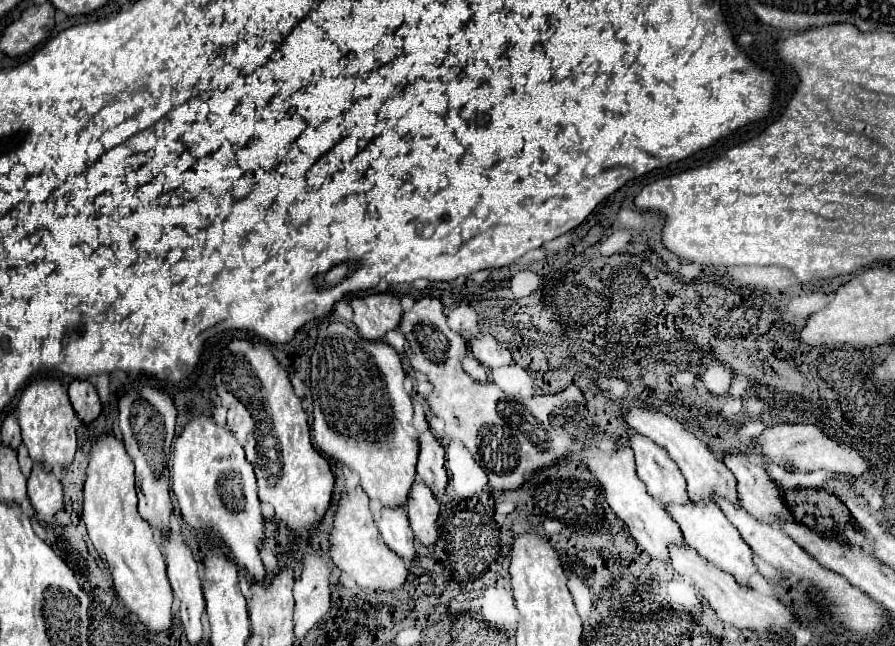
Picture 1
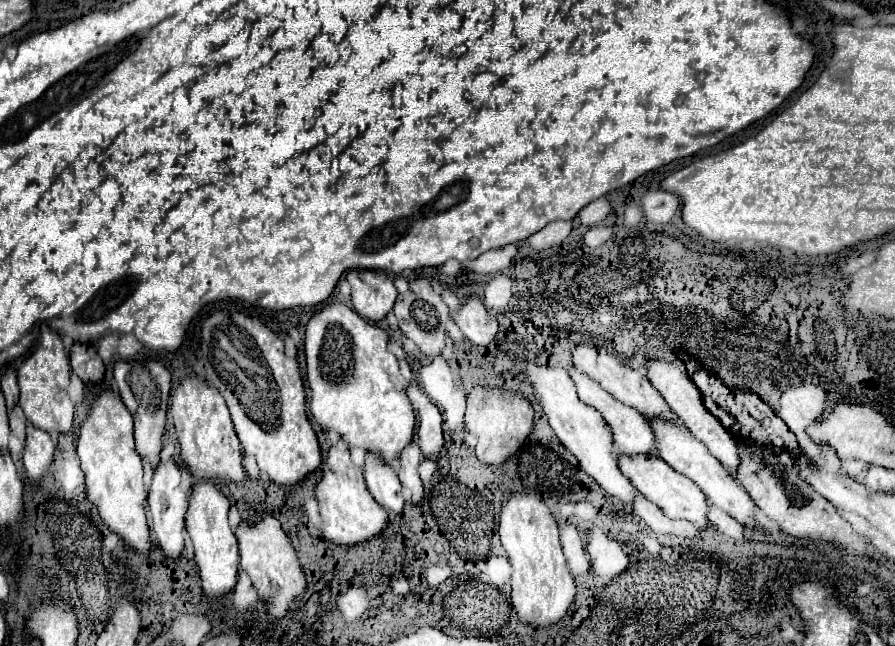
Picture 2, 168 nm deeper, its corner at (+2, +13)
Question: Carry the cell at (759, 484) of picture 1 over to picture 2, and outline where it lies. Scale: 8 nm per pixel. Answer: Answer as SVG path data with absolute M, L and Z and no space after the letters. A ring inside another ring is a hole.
M650 360L648 362L648 380L652 382L652 386L664 396L664 400L668 402L668 406L682 418L682 422L686 424L686 428L704 442L706 448L718 448L718 450L708 450L712 456L716 456L720 460L720 464L728 470L730 476L736 476L738 466L740 466L740 456L736 452L736 440L730 434L730 430L726 430L722 426L722 422L712 416L708 412L708 408L704 406L702 394L698 390L698 386L692 382L692 378L688 376L686 368L682 368L680 364L670 364L664 360Z

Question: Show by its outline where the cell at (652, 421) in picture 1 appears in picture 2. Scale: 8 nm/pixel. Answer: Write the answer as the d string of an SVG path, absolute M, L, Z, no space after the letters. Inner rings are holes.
M576 346L572 350L574 356L574 366L582 372L586 372L594 382L598 382L606 392L610 392L612 396L616 396L616 400L620 400L622 404L636 408L644 418L648 420L666 420L676 424L680 418L668 408L668 404L664 402L664 398L660 396L660 392L650 384L650 380L646 376L642 376L638 370L628 368L622 358L606 352L606 350L596 350L592 346Z

